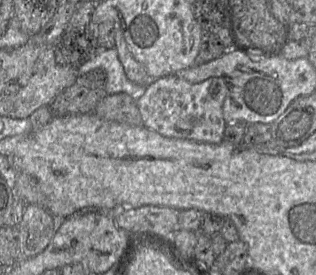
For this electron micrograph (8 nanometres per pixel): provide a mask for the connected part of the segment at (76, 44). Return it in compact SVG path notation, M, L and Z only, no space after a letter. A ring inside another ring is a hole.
M67 29L56 47L56 60L79 69L90 60L100 48L88 29Z

